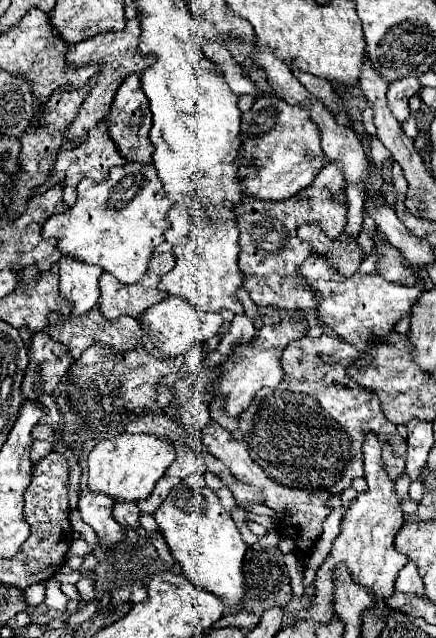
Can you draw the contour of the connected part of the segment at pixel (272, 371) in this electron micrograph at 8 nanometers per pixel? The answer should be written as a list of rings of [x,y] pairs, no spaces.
[[[285,321],[285,323],[277,323],[277,325],[265,325],[261,329],[257,329],[255,337],[245,345],[237,345],[231,353],[231,357],[217,367],[219,377],[215,377],[209,385],[203,383],[201,391],[209,391],[215,397],[221,397],[225,401],[223,409],[229,417],[239,417],[249,403],[253,401],[255,393],[263,387],[275,387],[281,383],[283,379],[283,371],[279,365],[281,353],[285,349],[285,345],[293,339],[301,339],[307,331],[307,325],[297,323],[297,321]]]

